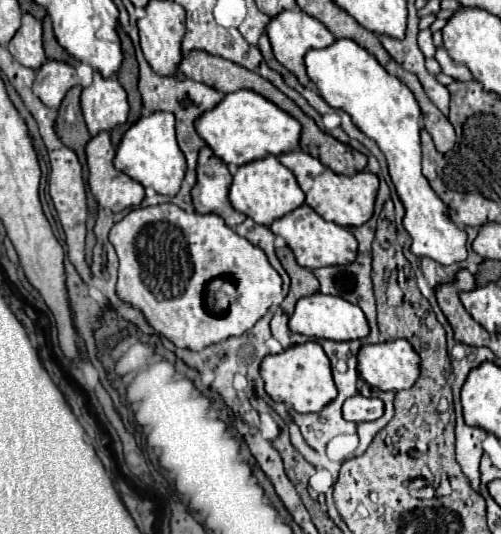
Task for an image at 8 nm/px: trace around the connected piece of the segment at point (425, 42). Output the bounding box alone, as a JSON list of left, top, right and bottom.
[419,30,435,58]

